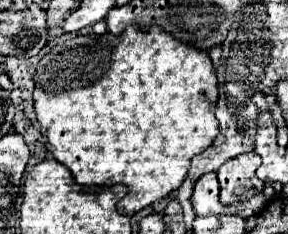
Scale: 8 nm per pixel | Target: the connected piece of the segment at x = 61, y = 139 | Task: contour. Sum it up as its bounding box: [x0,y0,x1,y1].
[34,26,220,216]

